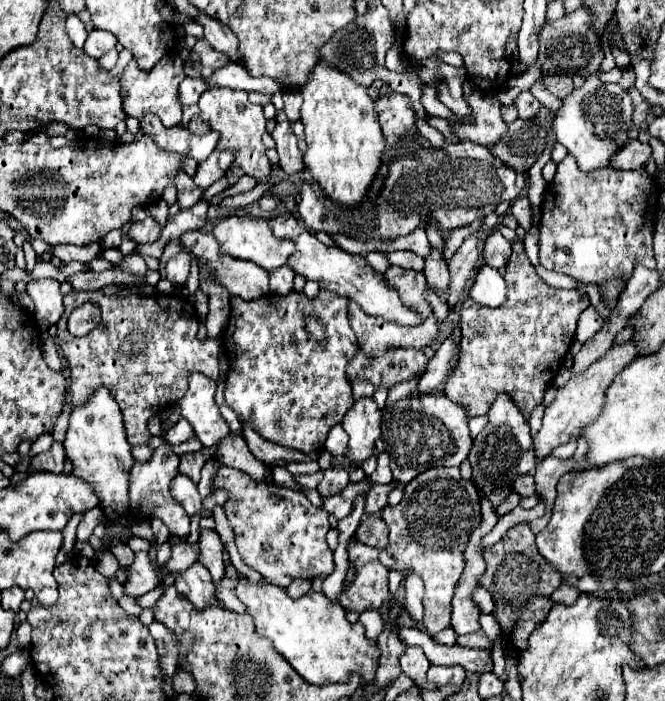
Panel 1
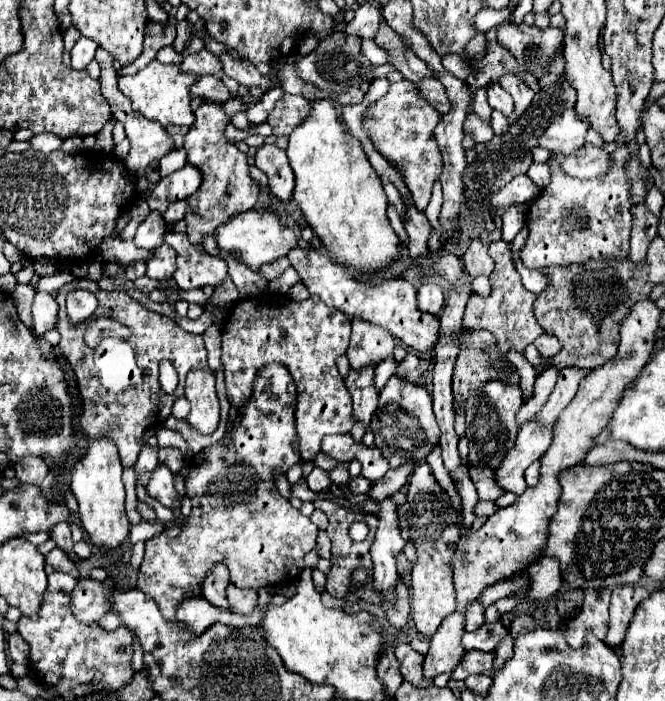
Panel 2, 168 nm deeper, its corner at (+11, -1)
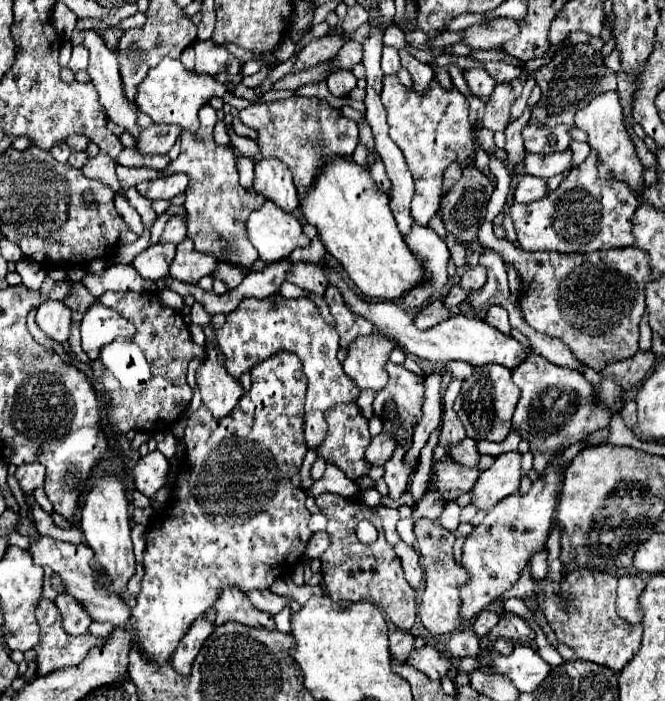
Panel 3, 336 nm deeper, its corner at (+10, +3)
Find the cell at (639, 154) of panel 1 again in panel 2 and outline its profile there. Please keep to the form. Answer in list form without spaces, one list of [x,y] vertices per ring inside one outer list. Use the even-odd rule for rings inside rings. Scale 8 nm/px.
[[[585,144],[571,156],[551,154],[549,160],[559,162],[561,170],[567,176],[575,176],[575,178],[597,178],[603,176],[609,168],[609,154],[591,144]]]

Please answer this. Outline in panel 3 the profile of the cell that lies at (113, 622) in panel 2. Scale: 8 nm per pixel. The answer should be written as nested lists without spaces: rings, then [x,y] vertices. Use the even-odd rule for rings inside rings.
[[[92,622],[88,628],[88,632],[92,636],[108,636],[112,630],[114,630],[114,626],[110,622]]]

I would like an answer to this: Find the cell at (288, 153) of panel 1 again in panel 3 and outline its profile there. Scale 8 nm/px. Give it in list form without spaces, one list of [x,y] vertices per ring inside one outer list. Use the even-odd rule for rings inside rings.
[[[262,158],[256,162],[254,174],[254,190],[258,194],[272,200],[286,212],[292,212],[298,206],[298,192],[292,182],[292,172],[282,160]]]

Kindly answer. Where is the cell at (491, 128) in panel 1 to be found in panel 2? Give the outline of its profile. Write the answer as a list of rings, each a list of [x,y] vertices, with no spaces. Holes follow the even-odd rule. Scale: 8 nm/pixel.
[[[425,76],[423,80],[419,80],[419,84],[415,84],[415,88],[423,96],[423,100],[427,100],[441,114],[445,114],[449,110],[449,100],[445,96],[445,90],[441,88],[441,84],[435,78]]]

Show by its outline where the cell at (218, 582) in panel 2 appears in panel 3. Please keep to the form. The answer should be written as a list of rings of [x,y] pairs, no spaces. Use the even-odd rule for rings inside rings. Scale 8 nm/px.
[[[226,588],[224,592],[220,592],[216,604],[212,606],[216,610],[216,624],[224,624],[224,622],[242,622],[246,626],[264,626],[264,628],[276,628],[274,626],[274,618],[266,612],[256,610],[246,594],[242,594],[238,588]]]

